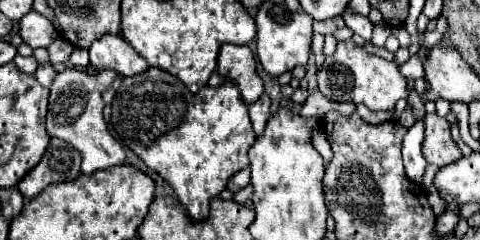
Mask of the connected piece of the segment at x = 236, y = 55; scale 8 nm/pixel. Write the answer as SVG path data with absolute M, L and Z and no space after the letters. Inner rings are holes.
M225 43L219 51L217 71L223 77L233 79L243 95L245 103L255 103L263 93L263 81L257 74L256 59L247 45Z

